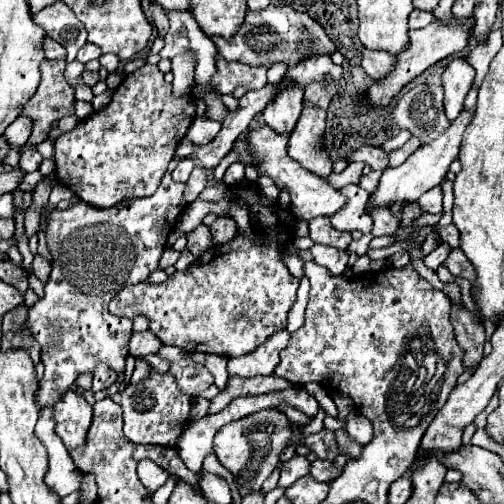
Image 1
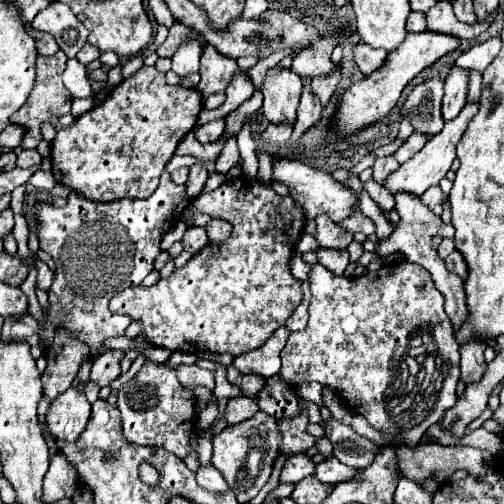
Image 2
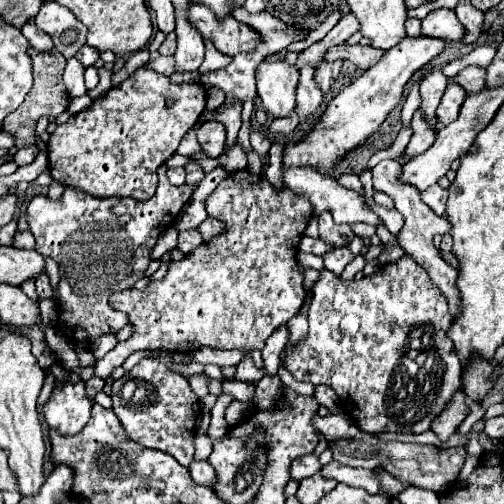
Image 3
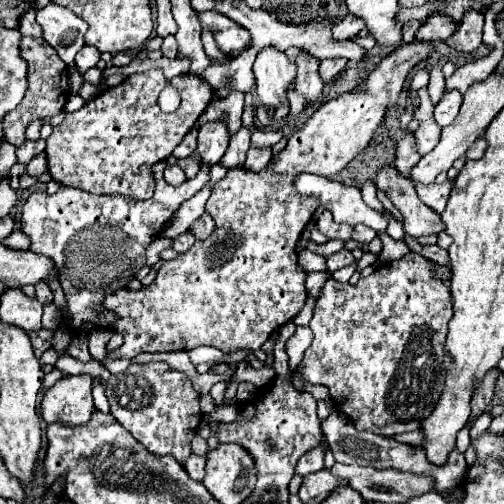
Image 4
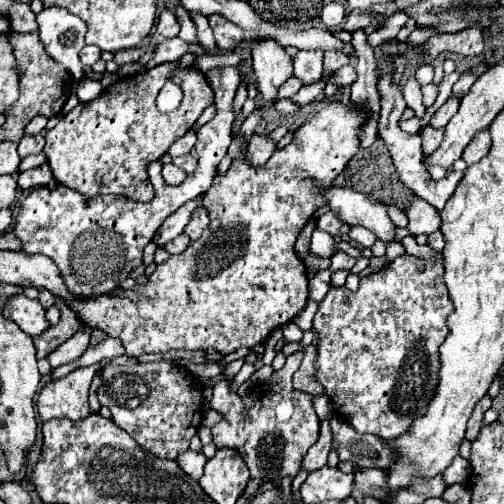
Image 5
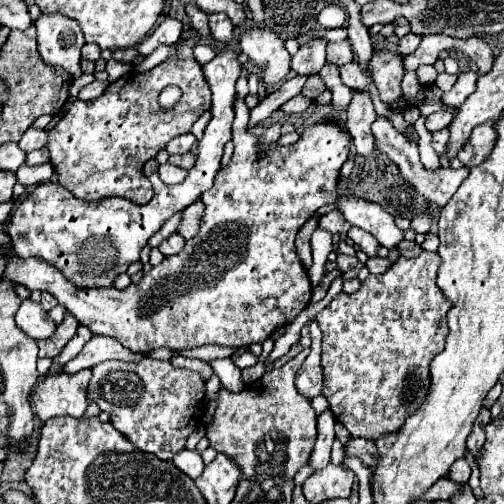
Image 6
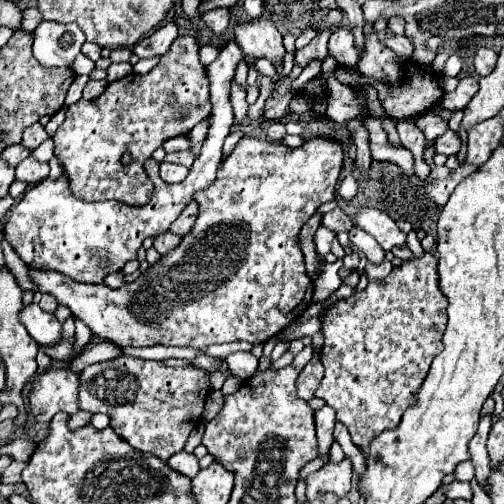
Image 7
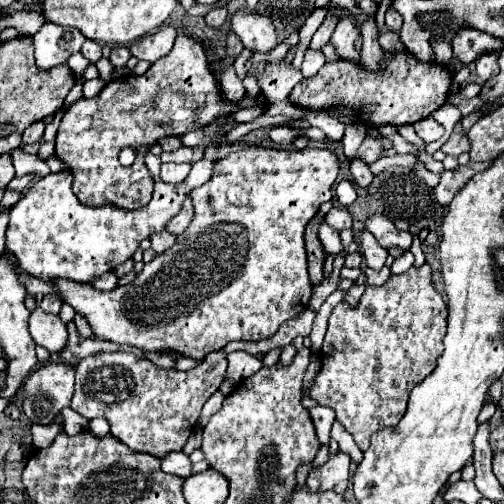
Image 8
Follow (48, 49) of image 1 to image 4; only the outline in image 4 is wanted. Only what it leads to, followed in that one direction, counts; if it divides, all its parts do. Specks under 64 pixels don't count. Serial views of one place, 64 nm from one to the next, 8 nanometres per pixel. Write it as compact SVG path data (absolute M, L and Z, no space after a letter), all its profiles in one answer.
M28 10L22 18L20 18L20 28L18 28L24 36L32 36L32 38L42 38L42 28L36 24L36 10Z

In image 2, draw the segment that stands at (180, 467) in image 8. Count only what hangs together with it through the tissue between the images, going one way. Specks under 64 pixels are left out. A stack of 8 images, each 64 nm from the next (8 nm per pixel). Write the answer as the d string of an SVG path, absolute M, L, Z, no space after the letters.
M200 466L196 472L196 482L208 492L216 492L216 494L228 492L228 484L224 484L224 476L220 476L220 472L212 466L206 466L206 468Z

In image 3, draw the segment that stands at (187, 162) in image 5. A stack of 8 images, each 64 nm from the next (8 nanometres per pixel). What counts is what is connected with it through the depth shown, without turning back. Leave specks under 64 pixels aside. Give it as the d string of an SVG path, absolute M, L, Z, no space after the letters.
M192 162L192 164L186 166L186 184L198 186L204 180L204 176L206 176L206 172L196 162Z

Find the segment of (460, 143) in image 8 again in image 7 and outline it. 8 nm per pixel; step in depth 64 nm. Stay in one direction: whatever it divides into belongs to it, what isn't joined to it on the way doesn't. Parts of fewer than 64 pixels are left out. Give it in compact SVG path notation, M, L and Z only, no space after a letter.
M446 130L442 136L438 136L434 140L434 150L438 154L446 154L446 156L458 154L458 150L460 150L460 138L458 138L458 134L452 132L452 130Z

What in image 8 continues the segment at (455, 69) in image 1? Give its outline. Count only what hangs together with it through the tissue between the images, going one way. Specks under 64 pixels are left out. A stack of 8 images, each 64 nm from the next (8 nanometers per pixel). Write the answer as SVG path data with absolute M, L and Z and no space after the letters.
M428 116L428 118L424 118L424 120L418 120L418 122L414 124L414 128L416 128L418 136L420 136L426 144L442 138L442 134L444 134L444 126L438 124L432 116Z

